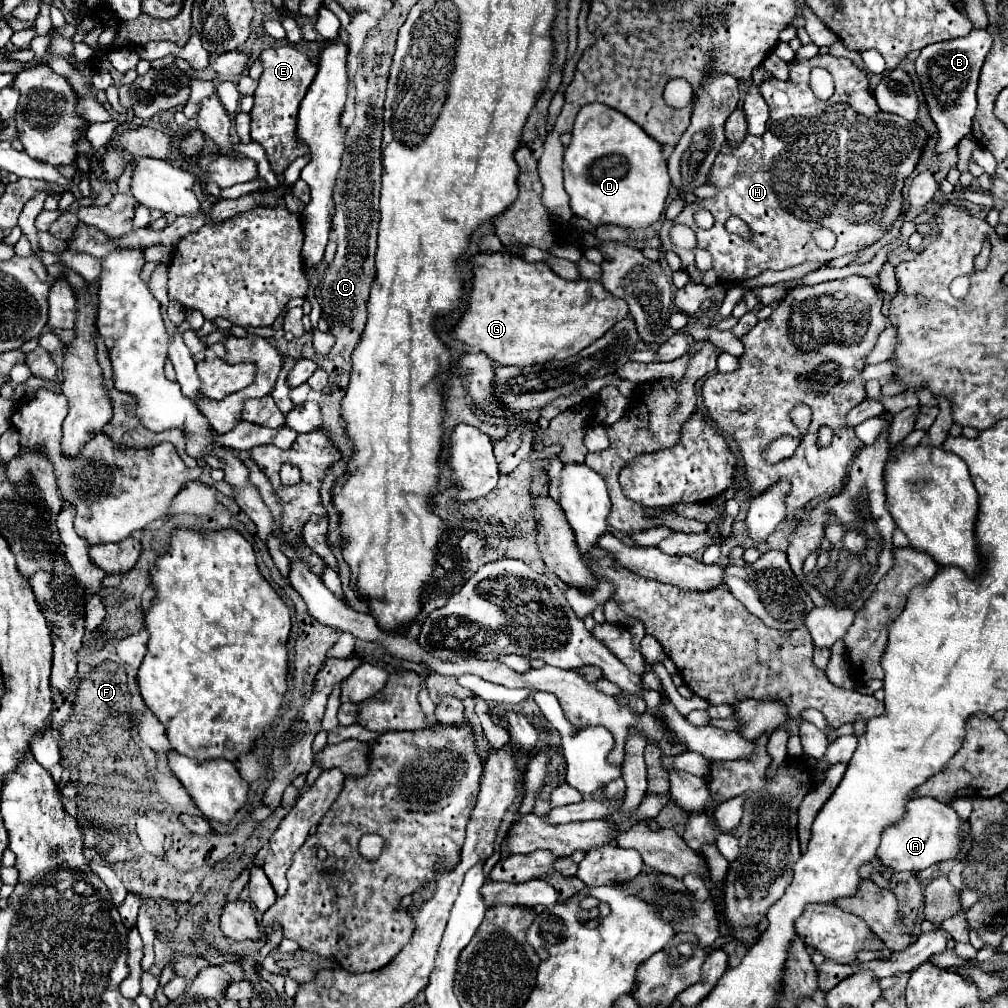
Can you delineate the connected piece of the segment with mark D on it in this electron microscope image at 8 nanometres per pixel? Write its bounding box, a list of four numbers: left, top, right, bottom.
[563,103,671,229]

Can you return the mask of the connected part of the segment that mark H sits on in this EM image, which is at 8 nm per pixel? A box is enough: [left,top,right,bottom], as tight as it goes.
[659,53,929,287]

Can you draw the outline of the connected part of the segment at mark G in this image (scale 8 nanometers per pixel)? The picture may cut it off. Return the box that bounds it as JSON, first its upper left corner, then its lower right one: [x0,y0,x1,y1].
[453,251,629,365]

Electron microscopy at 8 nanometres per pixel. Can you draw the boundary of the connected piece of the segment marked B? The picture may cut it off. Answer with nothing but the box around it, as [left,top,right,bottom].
[915,29,993,153]

